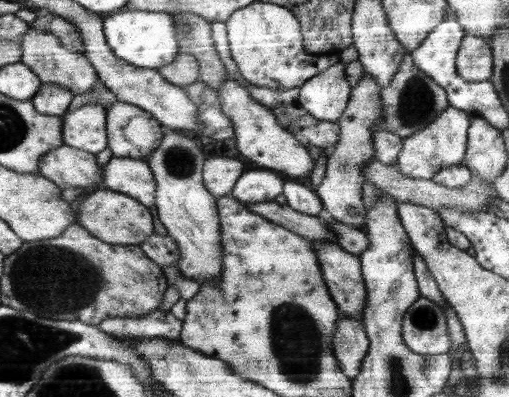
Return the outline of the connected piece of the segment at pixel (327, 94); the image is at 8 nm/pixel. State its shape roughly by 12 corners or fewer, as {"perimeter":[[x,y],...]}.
{"perimeter":[[344,62],[299,87],[309,115],[339,121],[350,101]]}

